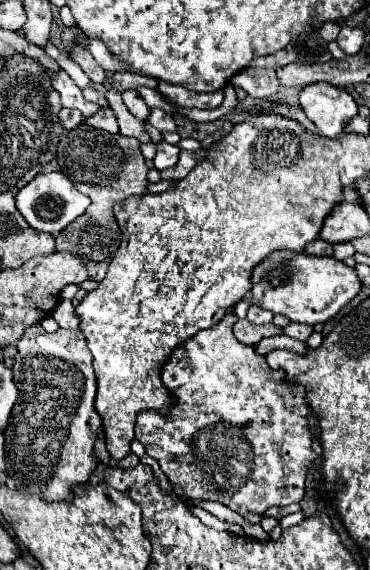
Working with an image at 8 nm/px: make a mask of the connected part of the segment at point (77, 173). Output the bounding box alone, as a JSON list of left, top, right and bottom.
[57,124,147,282]

